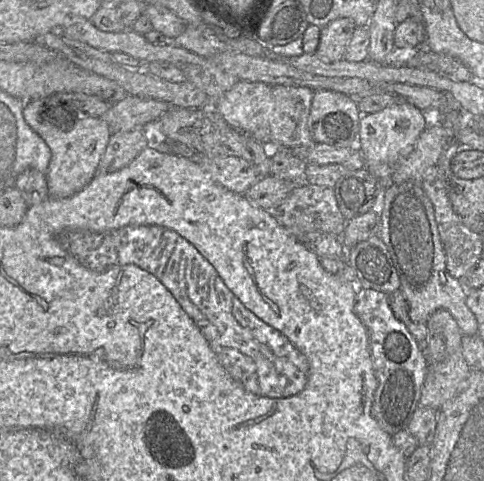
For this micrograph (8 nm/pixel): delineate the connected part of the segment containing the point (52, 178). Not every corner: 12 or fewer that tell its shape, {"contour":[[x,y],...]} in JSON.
{"contour":[[26,101],[23,116],[51,150],[50,196],[97,174],[112,134],[99,117]]}

